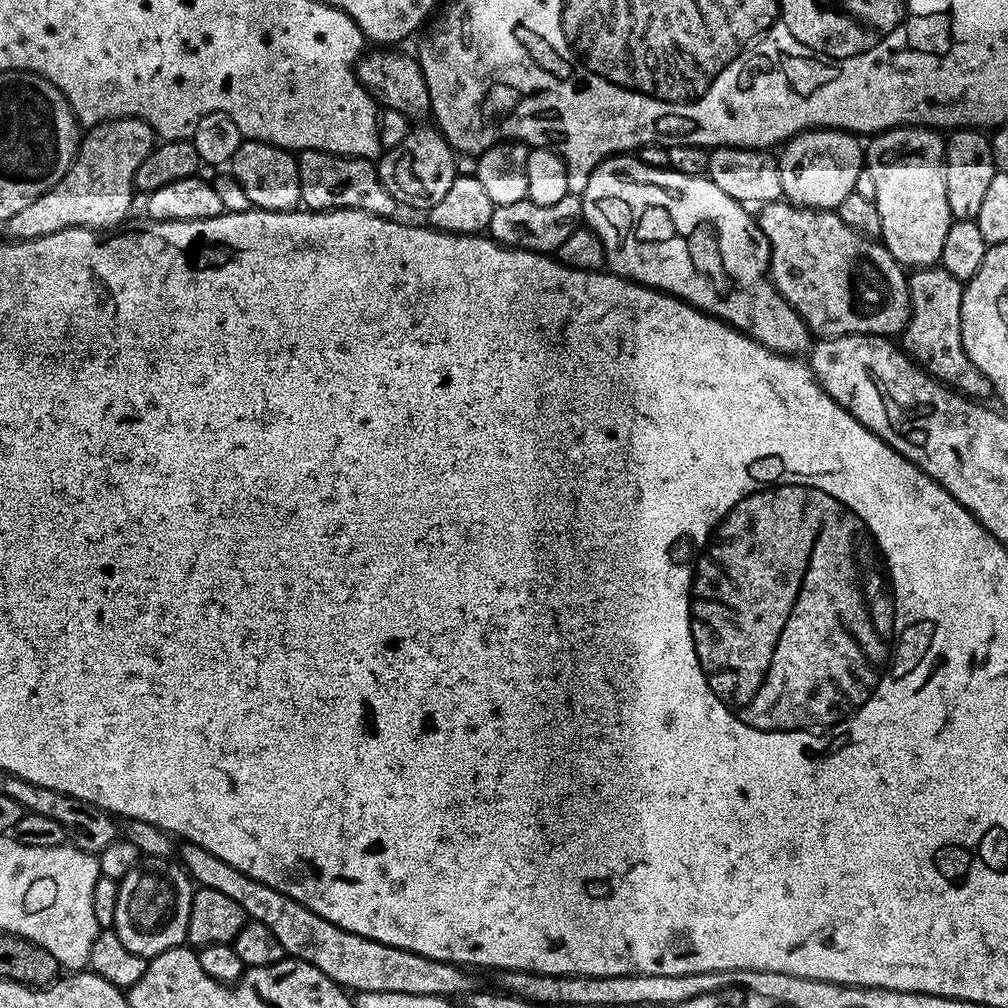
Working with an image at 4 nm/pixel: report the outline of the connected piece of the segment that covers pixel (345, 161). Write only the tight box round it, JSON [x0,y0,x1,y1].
[296,148,396,217]

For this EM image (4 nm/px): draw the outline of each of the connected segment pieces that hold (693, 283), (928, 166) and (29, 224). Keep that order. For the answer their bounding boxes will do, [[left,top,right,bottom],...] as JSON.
[[580,154,814,357],[866,126,953,269],[6,116,154,241]]

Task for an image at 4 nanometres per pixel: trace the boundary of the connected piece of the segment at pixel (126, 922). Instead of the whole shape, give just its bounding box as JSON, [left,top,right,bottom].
[112,856,194,958]

